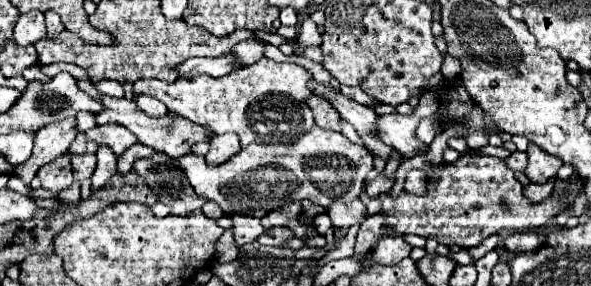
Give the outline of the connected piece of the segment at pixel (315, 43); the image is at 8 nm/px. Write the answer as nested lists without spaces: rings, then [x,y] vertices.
[[[311,17],[303,19],[299,27],[299,35],[297,35],[297,45],[299,45],[299,51],[309,49],[309,47],[321,47],[321,33],[317,25],[311,21]]]

